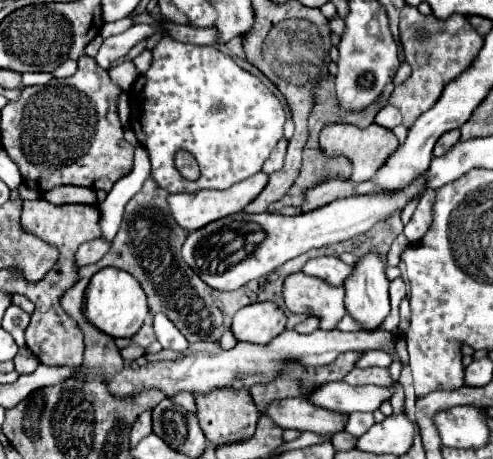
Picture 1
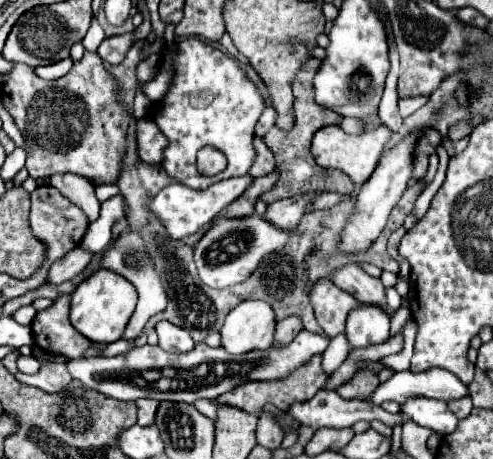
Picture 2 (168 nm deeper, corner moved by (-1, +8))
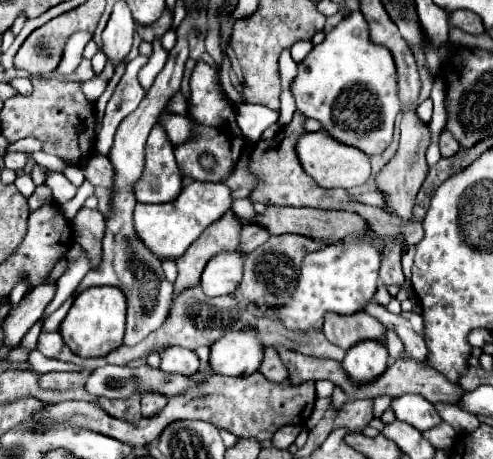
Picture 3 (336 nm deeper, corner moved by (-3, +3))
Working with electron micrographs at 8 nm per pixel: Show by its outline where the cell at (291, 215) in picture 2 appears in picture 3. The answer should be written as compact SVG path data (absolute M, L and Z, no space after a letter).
M248 223L248 225L244 225L244 229L242 229L242 241L240 241L240 247L238 249L244 249L246 253L250 253L252 249L256 249L256 247L260 247L260 245L264 245L272 235L270 235L270 231L266 229L266 227L262 227L260 223Z

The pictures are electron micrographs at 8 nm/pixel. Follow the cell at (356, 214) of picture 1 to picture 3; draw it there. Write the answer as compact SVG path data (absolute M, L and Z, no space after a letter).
M224 251L214 255L202 273L202 289L208 297L218 297L218 295L228 295L232 293L244 275L244 261L246 255L242 251Z

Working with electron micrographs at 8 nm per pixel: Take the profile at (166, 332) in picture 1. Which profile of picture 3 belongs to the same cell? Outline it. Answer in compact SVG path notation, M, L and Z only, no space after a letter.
M168 345L162 351L162 363L160 367L166 373L184 373L192 375L196 369L200 369L200 359L192 349L184 349L180 345Z

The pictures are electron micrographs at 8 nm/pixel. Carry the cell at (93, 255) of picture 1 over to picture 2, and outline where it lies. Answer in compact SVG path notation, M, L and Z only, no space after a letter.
M82 248L70 250L64 258L54 262L48 270L48 284L62 284L66 280L72 280L80 270L84 270L90 262L90 252L84 252Z

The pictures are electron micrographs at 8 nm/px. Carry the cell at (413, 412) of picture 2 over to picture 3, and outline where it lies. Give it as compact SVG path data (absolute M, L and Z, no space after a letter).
M420 395L396 397L390 407L394 409L396 419L400 419L404 423L410 423L418 431L432 429L442 421L436 407L430 401L426 401L424 397L420 397Z

